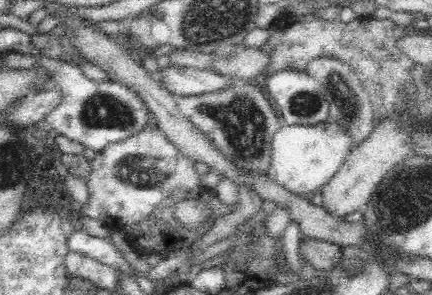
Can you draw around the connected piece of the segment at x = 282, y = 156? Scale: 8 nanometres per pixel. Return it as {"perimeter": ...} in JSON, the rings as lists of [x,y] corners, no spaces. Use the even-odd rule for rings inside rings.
{"perimeter":[[[331,116],[324,122],[280,127],[272,140],[270,175],[276,183],[296,195],[312,196],[331,182],[355,148],[352,137]]]}

